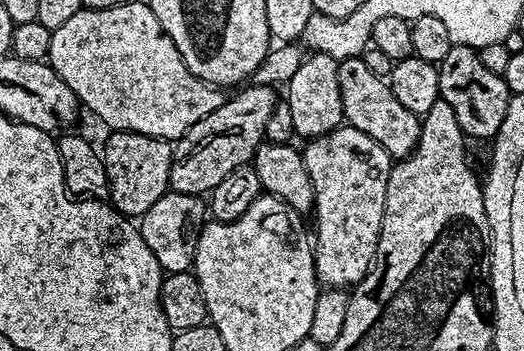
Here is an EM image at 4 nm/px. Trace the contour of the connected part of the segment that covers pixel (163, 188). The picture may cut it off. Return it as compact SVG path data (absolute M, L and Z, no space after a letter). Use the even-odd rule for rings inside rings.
M138 132L108 133L103 147L105 173L109 179L109 200L123 216L140 218L163 193L170 191L169 171L173 161L173 144L158 136L144 136Z

